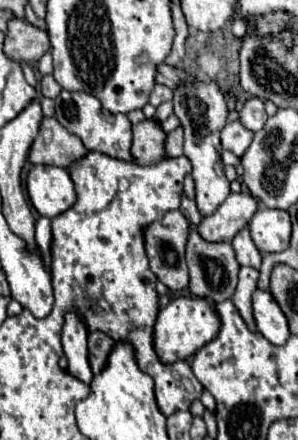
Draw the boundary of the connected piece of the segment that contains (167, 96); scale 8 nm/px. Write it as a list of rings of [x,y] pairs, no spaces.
[[[154,85],[152,95],[150,95],[150,103],[152,103],[154,107],[158,107],[158,105],[164,103],[164,101],[172,101],[172,89],[168,89],[168,87],[164,87],[164,85]]]

